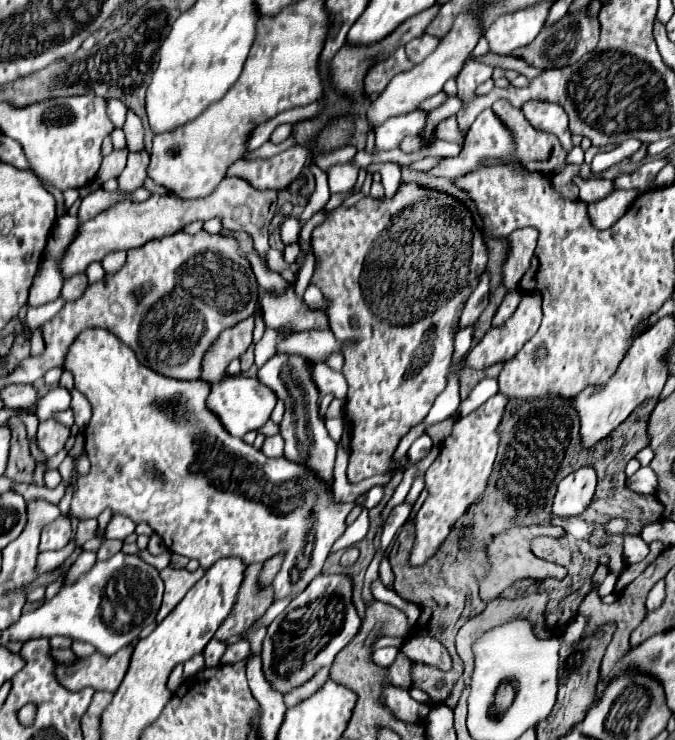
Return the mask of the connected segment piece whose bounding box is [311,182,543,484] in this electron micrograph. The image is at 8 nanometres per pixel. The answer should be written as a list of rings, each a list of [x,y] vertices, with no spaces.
[[[417,182],[399,184],[393,198],[385,196],[383,200],[375,200],[373,196],[365,196],[349,208],[335,208],[331,216],[313,230],[311,248],[321,260],[311,282],[319,286],[327,300],[333,334],[337,340],[353,338],[359,342],[343,352],[343,376],[349,384],[345,414],[353,424],[347,478],[353,484],[387,472],[399,440],[427,416],[435,398],[445,390],[447,376],[459,374],[463,368],[483,370],[509,360],[535,336],[543,318],[542,296],[537,292],[524,293],[513,316],[503,326],[491,328],[469,354],[453,362],[459,312],[463,312],[467,296],[479,284],[479,276],[489,260],[489,250],[483,240],[483,230],[475,224],[473,214],[461,200]]]

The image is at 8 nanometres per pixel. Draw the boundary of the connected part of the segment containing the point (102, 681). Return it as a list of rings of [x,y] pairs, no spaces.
[[[125,646],[113,656],[103,656],[95,652],[91,658],[83,658],[75,664],[61,664],[57,668],[57,678],[67,690],[83,690],[87,686],[95,690],[115,692],[127,674],[127,664],[131,662],[133,646]]]

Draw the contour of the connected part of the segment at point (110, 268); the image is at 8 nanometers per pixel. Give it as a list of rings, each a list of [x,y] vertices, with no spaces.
[[[109,252],[101,264],[105,272],[117,272],[125,264],[125,252]]]

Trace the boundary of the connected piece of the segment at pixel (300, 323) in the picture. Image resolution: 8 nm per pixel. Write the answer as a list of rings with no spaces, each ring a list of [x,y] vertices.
[[[293,284],[279,298],[265,294],[261,298],[261,306],[263,306],[263,320],[267,328],[283,328],[287,324],[291,324],[295,332],[311,330],[311,328],[329,328],[329,318],[323,312],[303,310],[303,300],[295,296]]]

